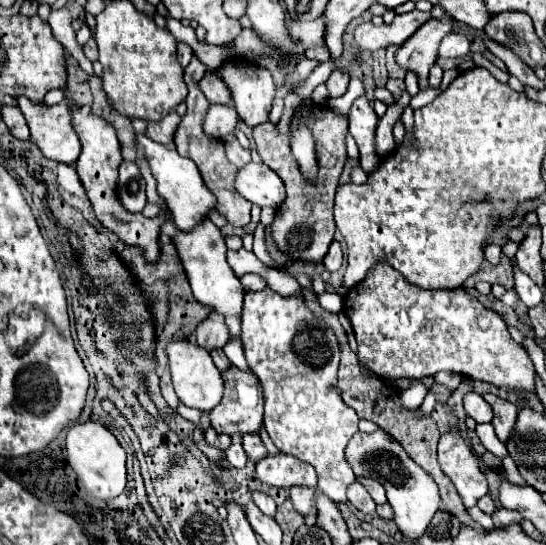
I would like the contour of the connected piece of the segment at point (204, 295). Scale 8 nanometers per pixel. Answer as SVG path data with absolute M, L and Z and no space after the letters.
M204 220L202 224L198 224L192 232L176 232L174 236L174 246L178 250L178 256L184 264L186 276L190 280L192 292L196 296L196 300L200 304L210 306L212 310L218 310L220 314L224 314L226 318L226 326L230 330L230 338L240 336L240 312L242 312L242 298L244 298L244 290L242 284L238 280L238 276L234 274L234 270L230 268L230 264L226 262L226 244L224 244L224 236L220 234L220 230L212 224L212 220Z

